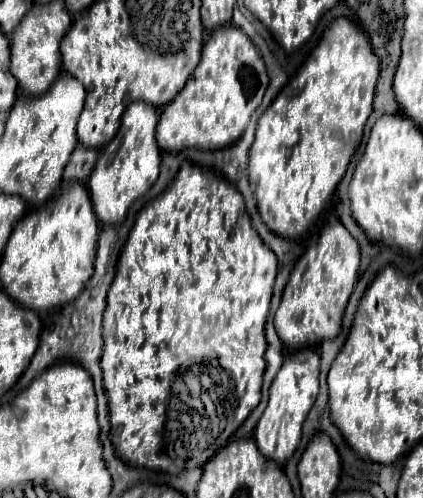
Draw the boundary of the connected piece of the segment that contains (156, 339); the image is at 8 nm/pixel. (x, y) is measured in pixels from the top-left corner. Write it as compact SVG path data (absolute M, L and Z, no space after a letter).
M183 163L181 171L177 173L175 181L157 197L153 199L137 217L129 239L123 247L119 257L117 275L107 295L107 307L103 315L103 385L107 389L107 405L109 405L109 421L111 421L111 443L115 451L127 465L133 467L147 467L153 471L163 471L171 475L179 475L185 469L203 467L217 449L227 445L227 439L243 425L249 413L261 401L261 385L265 373L265 321L269 315L269 303L273 293L273 283L277 275L277 257L263 245L261 237L255 233L251 219L245 209L245 201L239 189L231 187L223 179L203 173L199 167L191 163Z

